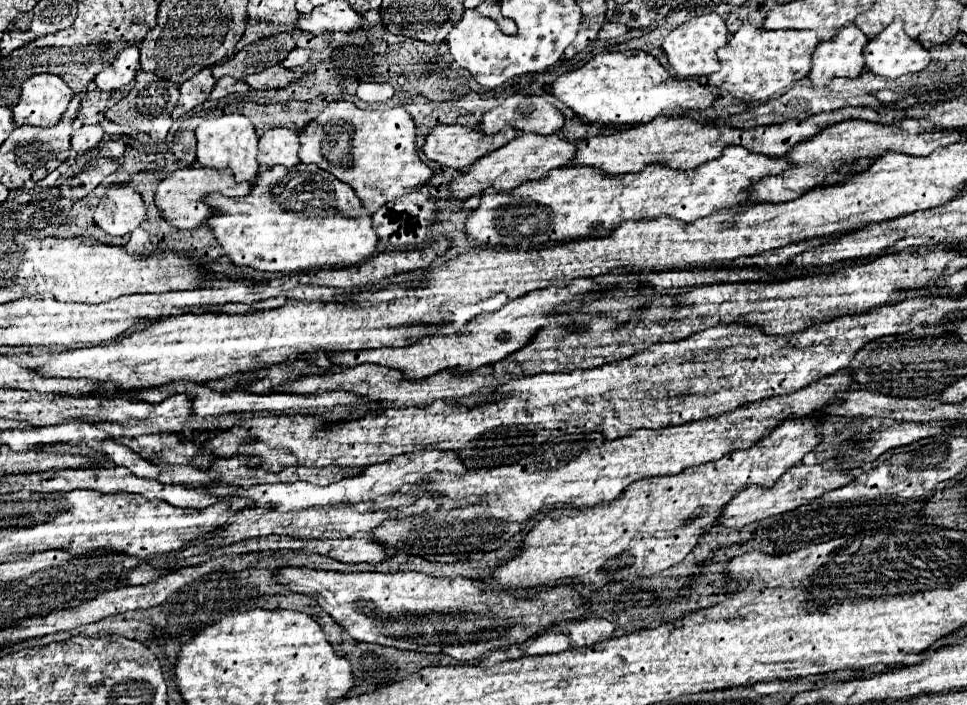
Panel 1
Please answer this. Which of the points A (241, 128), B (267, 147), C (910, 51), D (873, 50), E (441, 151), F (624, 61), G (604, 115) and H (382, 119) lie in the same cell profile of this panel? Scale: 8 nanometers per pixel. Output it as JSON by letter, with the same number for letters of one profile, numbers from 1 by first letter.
{"A":1,"B":2,"C":3,"D":3,"E":4,"F":5,"G":5,"H":6}

